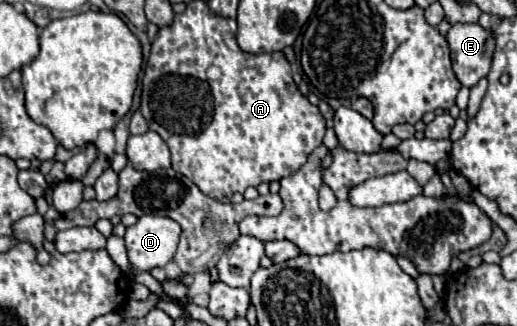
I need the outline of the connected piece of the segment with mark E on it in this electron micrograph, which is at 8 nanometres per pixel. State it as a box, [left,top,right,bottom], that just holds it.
[446,24,494,88]

